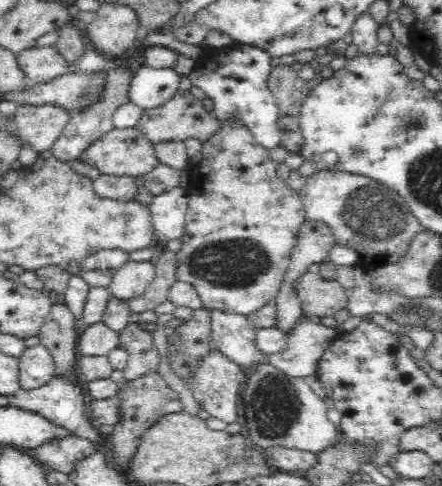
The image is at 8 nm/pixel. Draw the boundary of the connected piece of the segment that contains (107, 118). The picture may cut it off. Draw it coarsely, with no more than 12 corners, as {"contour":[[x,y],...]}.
{"contour":[[110,71],[96,104],[71,117],[50,149],[65,163],[113,128],[134,72]]}

